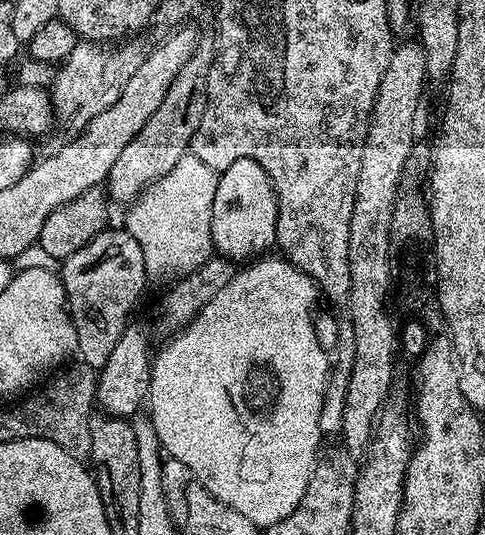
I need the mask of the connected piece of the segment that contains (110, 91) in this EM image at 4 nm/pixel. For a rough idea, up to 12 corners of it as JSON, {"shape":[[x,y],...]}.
{"shape":[[76,40],[49,88],[54,124],[82,133],[148,55]]}

